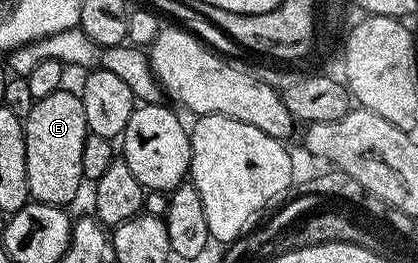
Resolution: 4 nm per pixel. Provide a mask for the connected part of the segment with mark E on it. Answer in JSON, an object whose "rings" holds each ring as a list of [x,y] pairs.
{"rings":[[[60,89],[49,93],[49,97],[34,100],[32,111],[23,120],[27,194],[34,202],[67,205],[78,193],[79,183],[84,182],[81,152],[85,149],[88,134],[80,96]]]}

